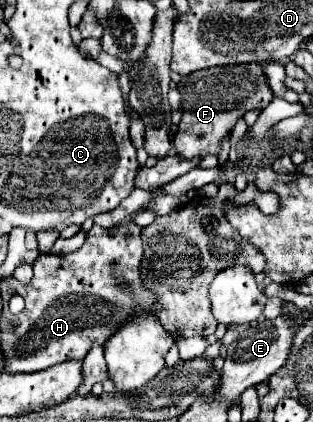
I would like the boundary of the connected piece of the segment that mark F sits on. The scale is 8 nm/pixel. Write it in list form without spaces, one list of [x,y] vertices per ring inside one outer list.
[[[240,63],[232,67],[210,67],[186,75],[178,83],[182,95],[182,121],[172,137],[174,149],[184,159],[220,155],[220,147],[230,129],[240,121],[250,109],[264,109],[274,93],[268,85],[262,63]]]

